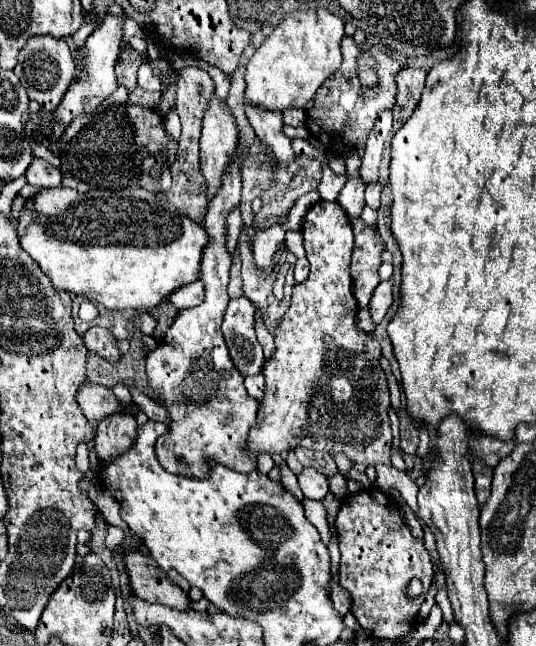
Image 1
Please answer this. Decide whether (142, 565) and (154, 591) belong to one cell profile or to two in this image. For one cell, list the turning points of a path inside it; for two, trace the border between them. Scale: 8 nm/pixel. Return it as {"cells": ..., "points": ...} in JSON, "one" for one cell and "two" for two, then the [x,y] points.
{"cells":"one","points":[[146,578]]}

